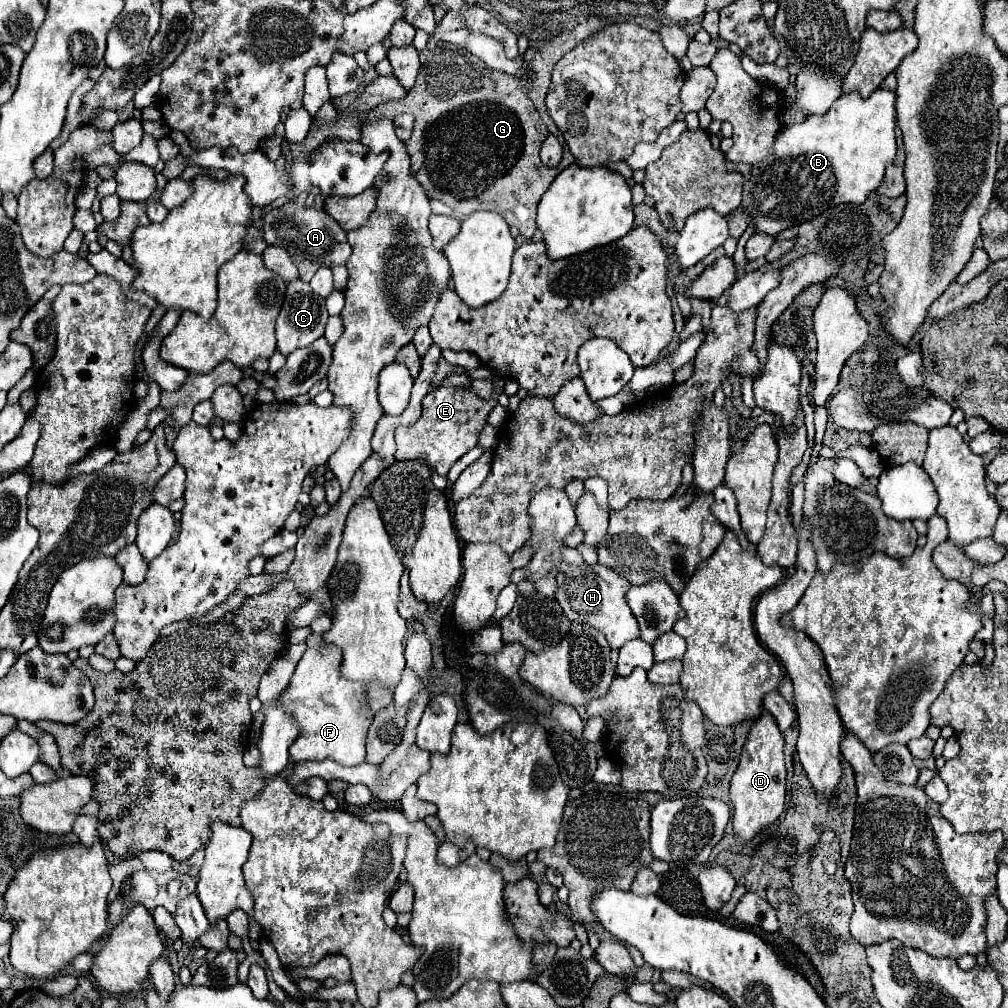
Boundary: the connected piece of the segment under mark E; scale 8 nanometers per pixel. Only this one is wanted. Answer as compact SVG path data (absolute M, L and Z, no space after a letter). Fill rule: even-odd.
M496 385L492 400L487 401L479 398L469 388L441 386L431 390L423 398L423 416L415 424L399 426L395 430L395 442L397 442L395 460L407 462L415 458L425 458L431 470L435 470L439 476L447 476L451 466L471 448L477 446L477 438L487 424L487 414L498 403L500 392L500 388Z

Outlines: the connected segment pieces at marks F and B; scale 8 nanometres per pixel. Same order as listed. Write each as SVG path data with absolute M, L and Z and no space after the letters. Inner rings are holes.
M323 642L317 648L307 648L293 672L291 684L283 694L283 706L293 714L293 718L301 726L299 738L289 748L293 762L305 762L305 760L321 762L327 758L343 766L357 766L365 762L365 738L369 728L369 716L365 716L363 710L367 708L367 688L363 682L351 682L341 676L341 660L343 660L343 650L337 644Z
M877 88L865 100L859 94L845 94L827 114L807 116L801 124L791 124L781 130L773 152L761 162L749 166L743 174L741 208L749 216L749 226L753 226L755 232L775 236L815 218L831 206L865 202L881 184L885 166L895 160L895 152L895 94L883 88Z

